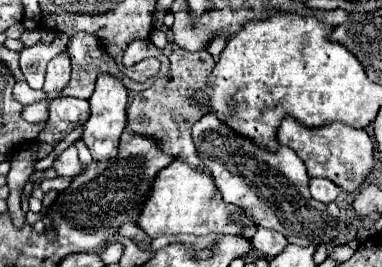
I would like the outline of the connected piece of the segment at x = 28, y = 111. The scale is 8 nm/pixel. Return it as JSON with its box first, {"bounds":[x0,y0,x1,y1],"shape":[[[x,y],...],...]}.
{"bounds":[22,100,48,122],"shape":[[[48,100],[26,106],[24,112],[22,112],[22,116],[24,116],[28,122],[42,122],[42,120],[46,120],[46,118],[48,118]]]}

